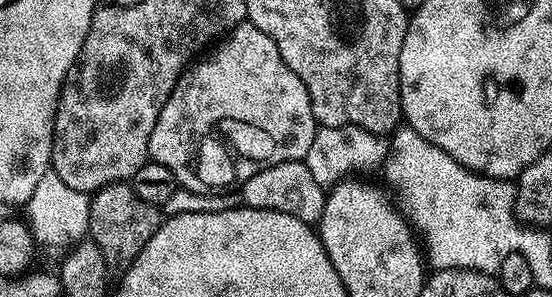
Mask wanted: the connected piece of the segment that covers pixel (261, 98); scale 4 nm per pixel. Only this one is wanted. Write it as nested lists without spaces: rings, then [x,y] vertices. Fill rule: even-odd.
[[[247,21],[239,23],[237,27],[233,27],[228,32],[226,38],[216,49],[217,51],[213,55],[205,54],[199,61],[193,62],[180,76],[180,80],[174,85],[162,113],[158,113],[154,133],[150,133],[149,160],[158,165],[166,165],[166,169],[170,169],[170,173],[174,173],[177,184],[185,191],[220,193],[223,192],[223,187],[234,186],[233,188],[235,188],[237,185],[243,185],[250,177],[254,177],[254,173],[258,173],[262,169],[270,169],[270,165],[304,161],[318,128],[310,105],[310,93],[306,93],[306,85],[302,85],[298,73],[294,73],[294,69],[290,69],[290,65],[286,65],[286,61],[282,61],[282,57],[278,53],[278,45],[274,45],[274,41],[270,41],[270,37],[266,37],[266,33],[262,33],[262,29],[258,29],[258,25]]]

